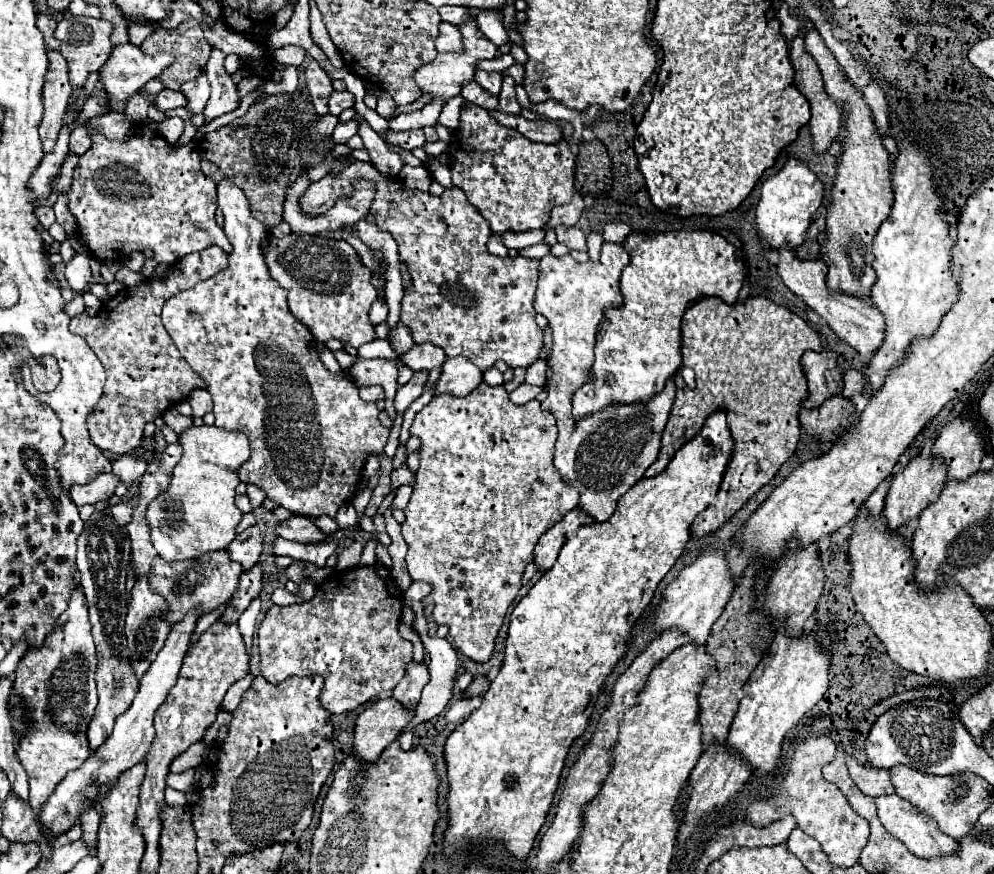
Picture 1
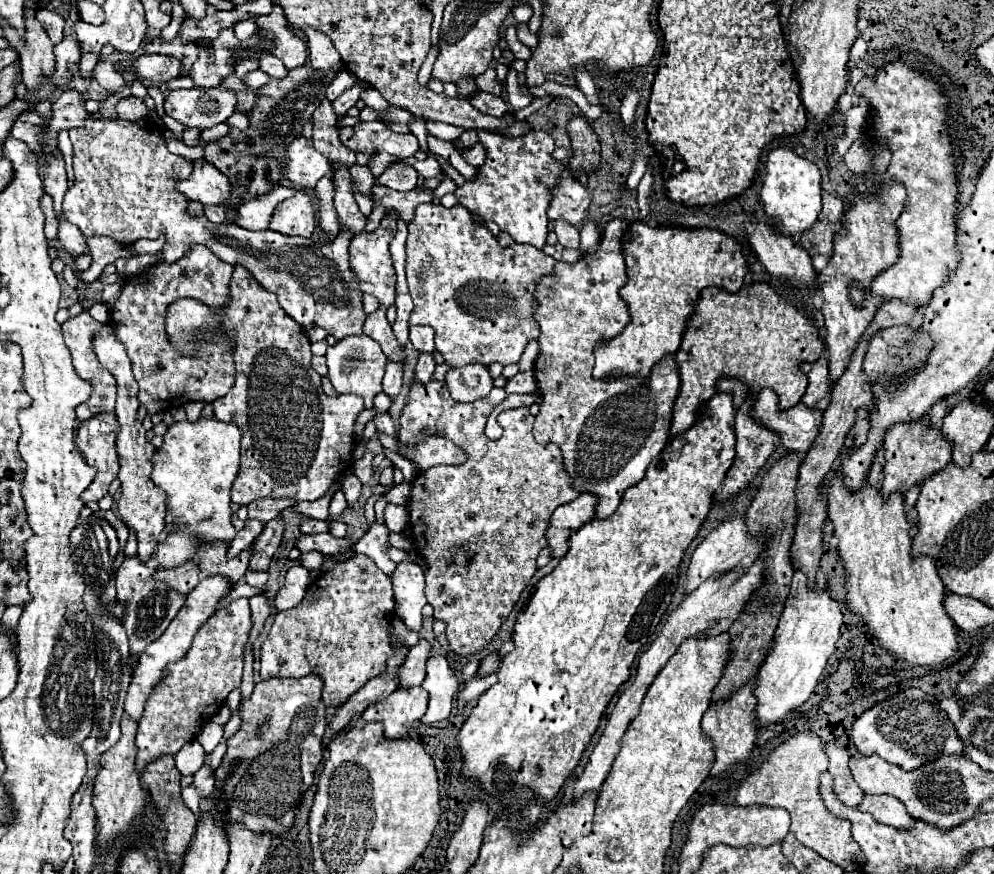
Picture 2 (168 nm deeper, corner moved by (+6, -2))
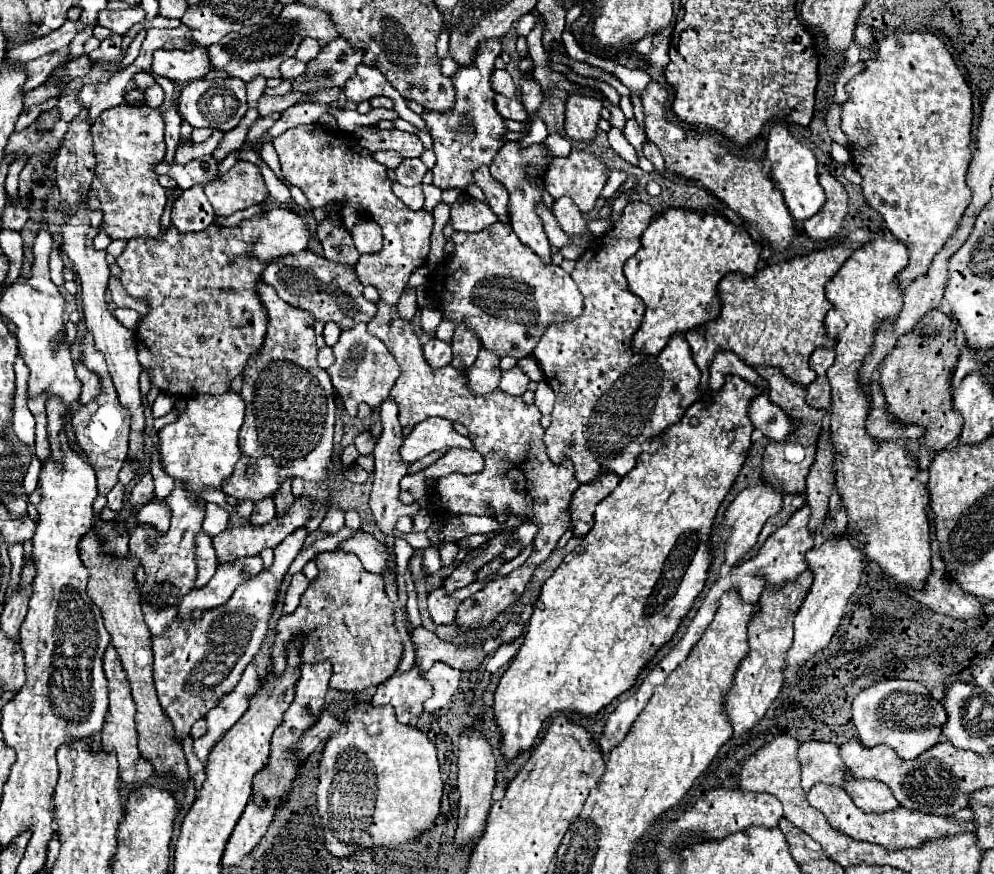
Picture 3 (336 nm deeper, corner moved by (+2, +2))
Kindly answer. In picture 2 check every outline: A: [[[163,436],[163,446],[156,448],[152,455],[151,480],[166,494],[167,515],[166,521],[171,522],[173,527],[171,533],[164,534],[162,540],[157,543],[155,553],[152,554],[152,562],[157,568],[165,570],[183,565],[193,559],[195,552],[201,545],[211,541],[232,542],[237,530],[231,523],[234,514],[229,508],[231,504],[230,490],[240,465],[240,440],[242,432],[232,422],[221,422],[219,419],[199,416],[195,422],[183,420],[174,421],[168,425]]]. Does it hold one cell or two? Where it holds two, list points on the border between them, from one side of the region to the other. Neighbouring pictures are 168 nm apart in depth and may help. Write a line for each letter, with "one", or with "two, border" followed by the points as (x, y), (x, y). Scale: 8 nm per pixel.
A: one

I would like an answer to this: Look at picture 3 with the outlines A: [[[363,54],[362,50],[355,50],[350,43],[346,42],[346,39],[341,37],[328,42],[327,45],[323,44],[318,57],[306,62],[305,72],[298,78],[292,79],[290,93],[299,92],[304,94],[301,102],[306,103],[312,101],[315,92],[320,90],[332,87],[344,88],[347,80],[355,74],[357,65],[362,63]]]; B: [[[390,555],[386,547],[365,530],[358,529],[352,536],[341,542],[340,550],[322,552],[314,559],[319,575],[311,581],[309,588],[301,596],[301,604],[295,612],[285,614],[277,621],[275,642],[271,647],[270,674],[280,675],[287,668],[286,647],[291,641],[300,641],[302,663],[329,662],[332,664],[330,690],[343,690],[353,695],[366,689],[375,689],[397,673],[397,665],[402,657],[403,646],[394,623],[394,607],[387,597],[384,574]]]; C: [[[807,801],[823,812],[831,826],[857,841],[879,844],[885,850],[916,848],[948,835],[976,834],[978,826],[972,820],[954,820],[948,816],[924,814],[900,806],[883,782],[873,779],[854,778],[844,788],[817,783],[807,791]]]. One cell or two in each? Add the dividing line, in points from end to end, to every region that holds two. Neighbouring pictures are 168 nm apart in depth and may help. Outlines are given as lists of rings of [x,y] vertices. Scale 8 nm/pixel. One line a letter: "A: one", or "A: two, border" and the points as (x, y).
A: one
B: two, border (340, 550), (351, 552), (368, 571), (383, 575)
C: two, border (844, 788), (851, 800), (867, 813), (882, 813), (899, 806)

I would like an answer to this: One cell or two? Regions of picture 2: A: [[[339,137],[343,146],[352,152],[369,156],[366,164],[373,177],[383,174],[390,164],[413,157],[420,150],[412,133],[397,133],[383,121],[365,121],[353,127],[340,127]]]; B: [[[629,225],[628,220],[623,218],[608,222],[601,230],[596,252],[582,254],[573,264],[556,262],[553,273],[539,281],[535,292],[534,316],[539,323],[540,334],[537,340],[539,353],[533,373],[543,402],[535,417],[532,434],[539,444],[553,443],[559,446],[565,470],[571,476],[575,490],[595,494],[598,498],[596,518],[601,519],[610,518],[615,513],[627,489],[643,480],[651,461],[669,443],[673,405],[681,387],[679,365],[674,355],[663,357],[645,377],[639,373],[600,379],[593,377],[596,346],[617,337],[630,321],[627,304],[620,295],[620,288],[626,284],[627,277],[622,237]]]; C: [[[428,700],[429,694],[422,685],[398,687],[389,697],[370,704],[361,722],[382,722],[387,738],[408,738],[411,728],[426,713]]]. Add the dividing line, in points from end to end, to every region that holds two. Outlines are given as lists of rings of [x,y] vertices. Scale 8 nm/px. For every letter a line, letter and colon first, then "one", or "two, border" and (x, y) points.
A: one
B: one
C: one

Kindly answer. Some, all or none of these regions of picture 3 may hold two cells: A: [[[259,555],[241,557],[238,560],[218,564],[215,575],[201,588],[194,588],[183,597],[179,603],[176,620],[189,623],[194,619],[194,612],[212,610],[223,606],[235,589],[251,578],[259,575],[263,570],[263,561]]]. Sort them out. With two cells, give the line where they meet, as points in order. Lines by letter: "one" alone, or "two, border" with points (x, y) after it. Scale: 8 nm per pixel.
A: one

